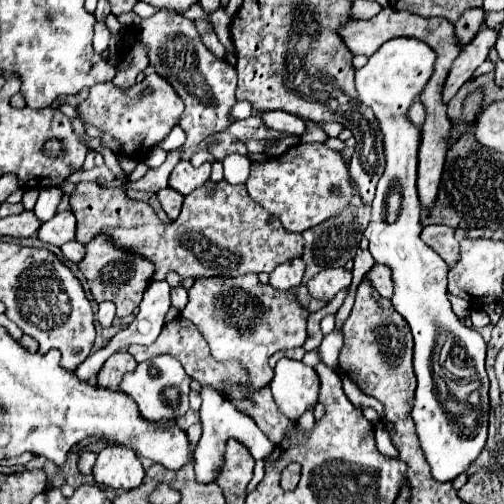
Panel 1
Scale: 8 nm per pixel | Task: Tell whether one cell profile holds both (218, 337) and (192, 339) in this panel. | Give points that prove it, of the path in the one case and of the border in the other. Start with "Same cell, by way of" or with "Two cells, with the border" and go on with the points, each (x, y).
Two cells, with the border (181, 314), (202, 332), (214, 359), (218, 361), (238, 360), (248, 370), (250, 376), (249, 386), (229, 384), (225, 396)

